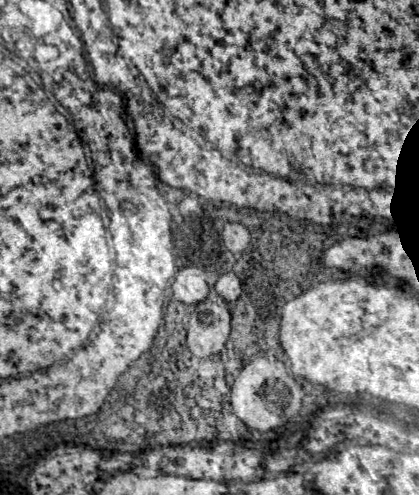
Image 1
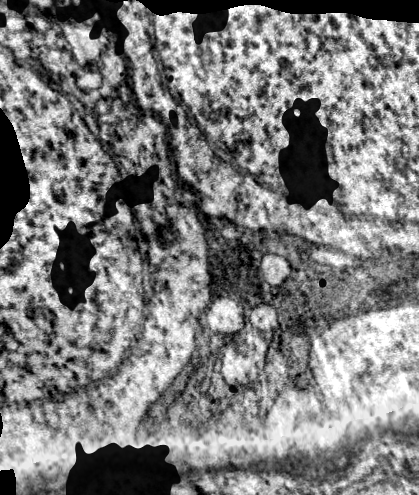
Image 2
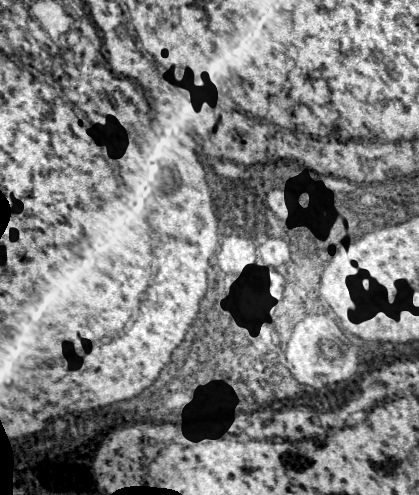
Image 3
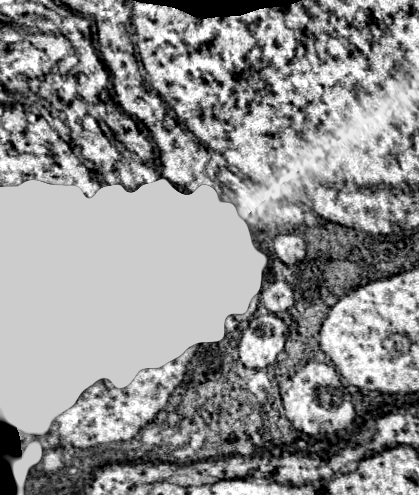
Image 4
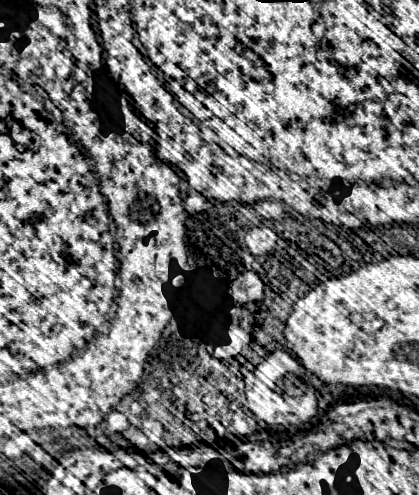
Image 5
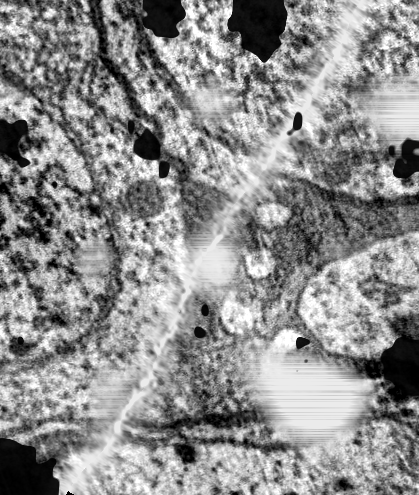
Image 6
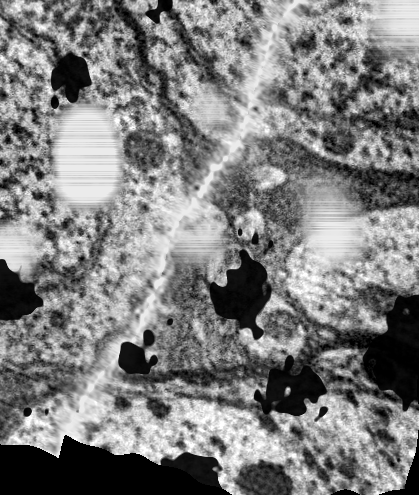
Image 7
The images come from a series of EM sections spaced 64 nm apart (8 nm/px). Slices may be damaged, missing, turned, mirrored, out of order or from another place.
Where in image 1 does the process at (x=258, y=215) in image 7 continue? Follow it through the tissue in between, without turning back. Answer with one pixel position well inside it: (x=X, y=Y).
(x=229, y=288)

